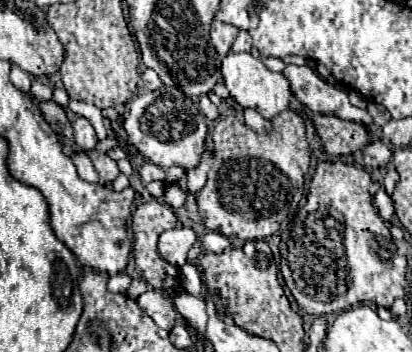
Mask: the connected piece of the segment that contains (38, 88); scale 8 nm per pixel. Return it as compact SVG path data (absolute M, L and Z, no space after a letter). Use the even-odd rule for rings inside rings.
M35 79L33 81L33 85L31 85L31 91L29 91L33 97L35 97L35 101L39 101L39 103L43 103L43 101L51 101L51 89L45 85L45 83L41 83L39 79Z

